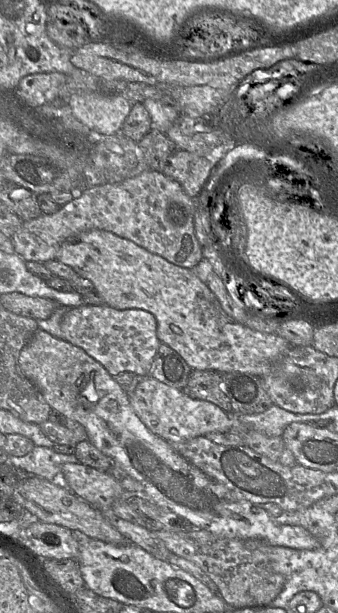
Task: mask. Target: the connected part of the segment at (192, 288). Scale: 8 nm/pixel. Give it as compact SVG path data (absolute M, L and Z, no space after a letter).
M92 229L66 240L61 245L56 260L70 266L79 276L89 279L106 305L119 310L142 309L153 314L160 342L175 350L192 370L264 376L270 373L275 363L292 346L275 333L253 330L227 316L216 296L196 276L193 269L177 266L110 231Z

